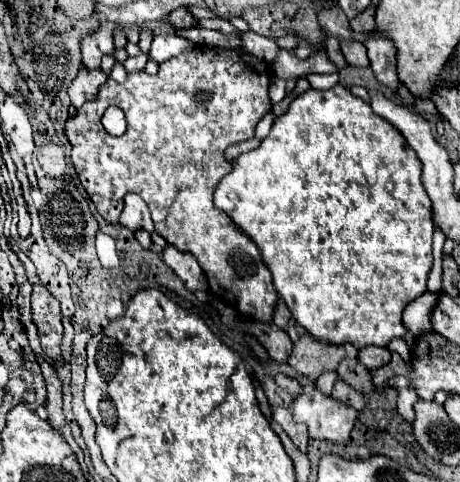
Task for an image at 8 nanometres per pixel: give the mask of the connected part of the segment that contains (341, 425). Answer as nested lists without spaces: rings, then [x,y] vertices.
[[[314,387],[310,393],[302,391],[296,397],[294,407],[292,407],[292,415],[294,415],[294,421],[304,423],[308,427],[308,433],[310,433],[312,439],[324,439],[324,441],[344,445],[350,439],[350,433],[352,433],[354,421],[358,417],[358,411],[354,407],[342,403],[342,401],[336,401],[332,395],[324,395],[322,391],[318,391]]]

